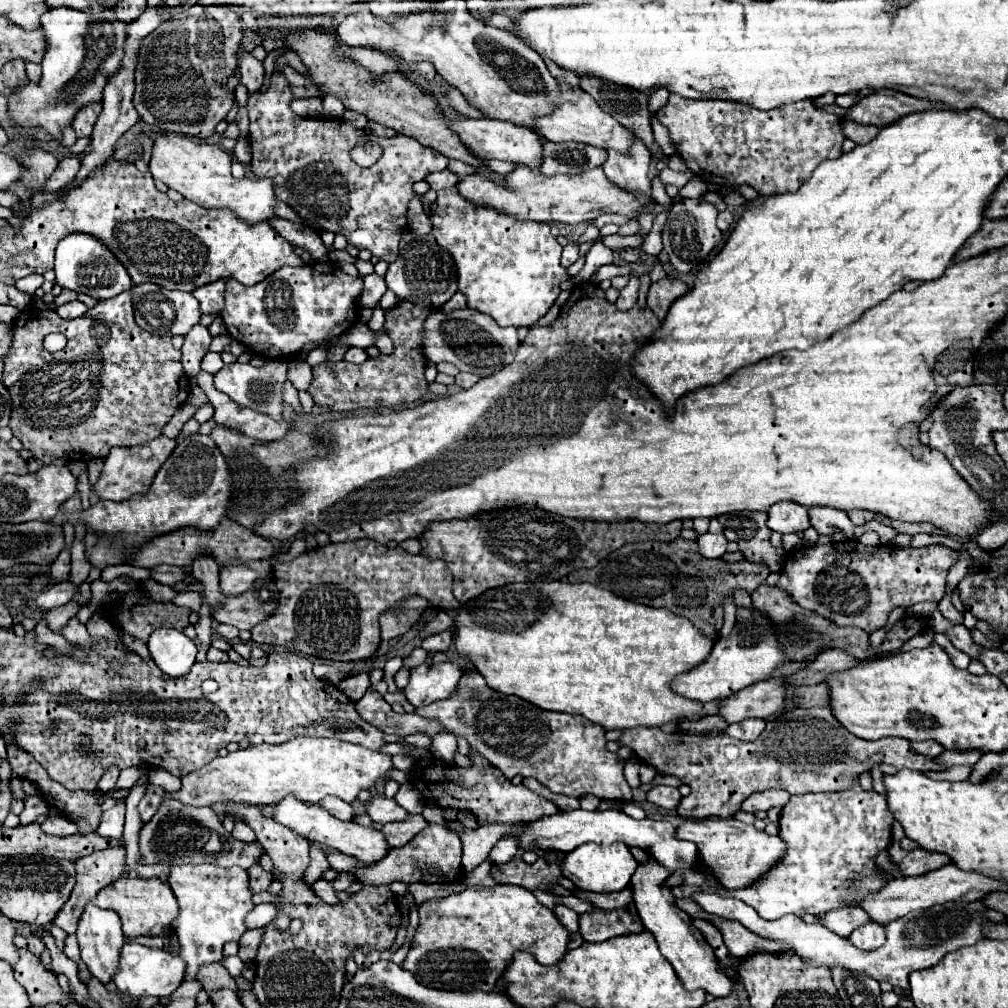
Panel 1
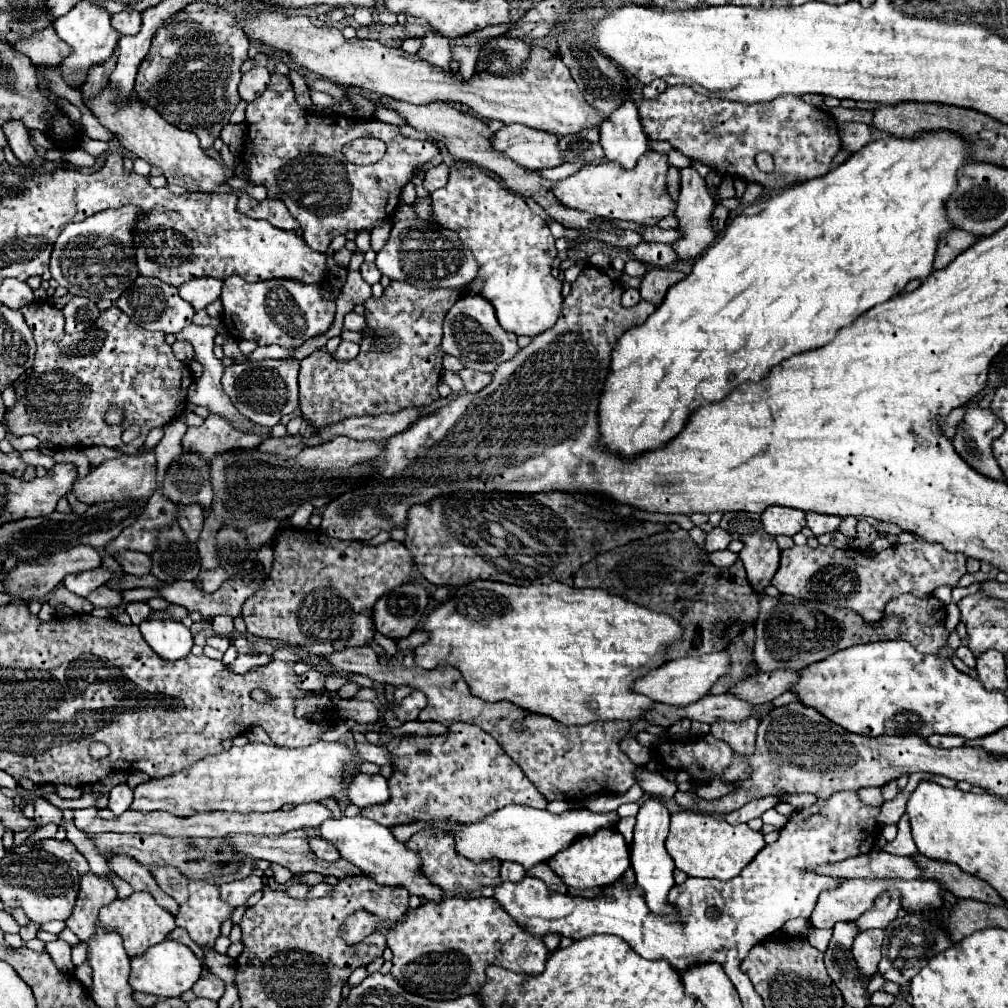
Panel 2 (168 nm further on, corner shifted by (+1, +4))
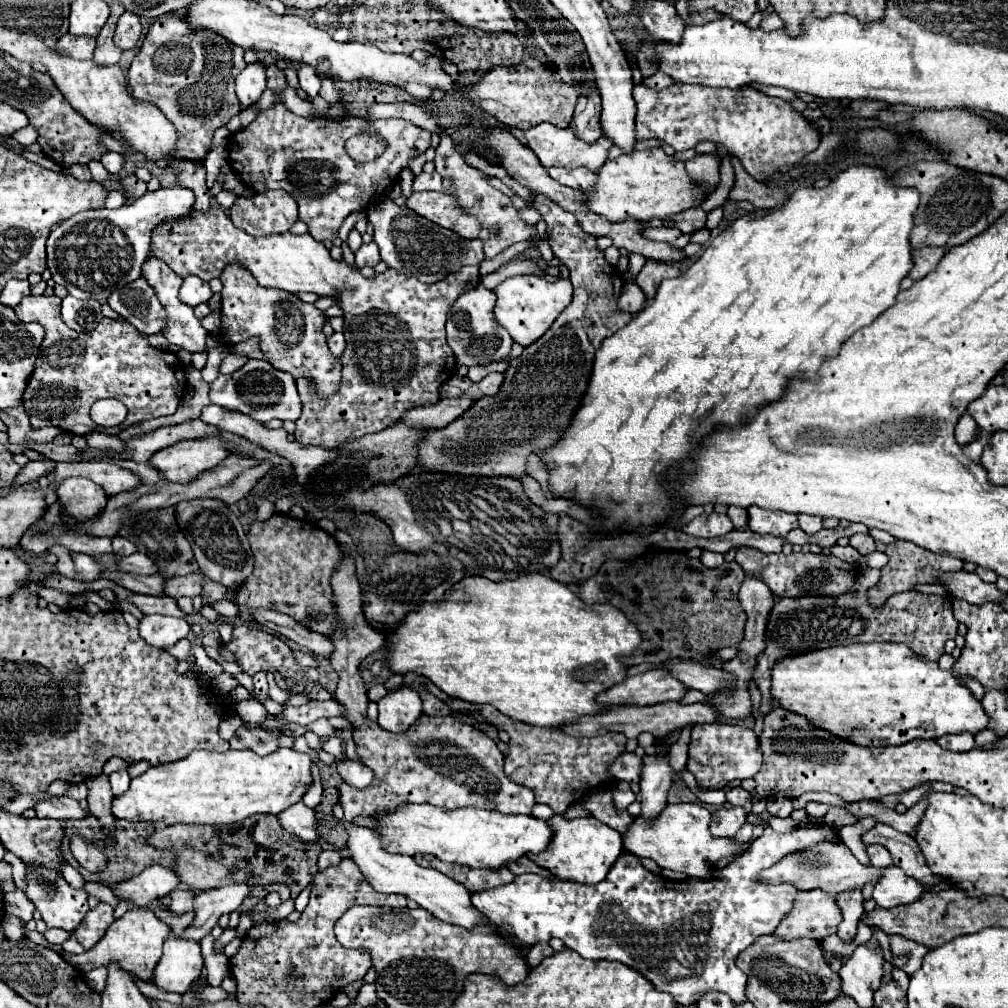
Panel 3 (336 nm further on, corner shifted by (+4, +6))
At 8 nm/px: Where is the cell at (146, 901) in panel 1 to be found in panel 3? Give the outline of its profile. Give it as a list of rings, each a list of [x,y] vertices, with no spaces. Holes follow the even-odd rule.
[[[134,906],[130,908],[124,916],[116,918],[112,922],[112,926],[108,926],[104,938],[100,938],[100,942],[92,948],[86,950],[84,954],[70,954],[70,952],[62,952],[62,956],[76,968],[80,968],[82,972],[90,972],[92,968],[104,966],[108,960],[116,960],[124,970],[136,974],[138,978],[146,980],[152,978],[152,970],[156,966],[156,962],[162,956],[162,944],[164,940],[172,934],[170,926],[166,922],[162,922],[154,910],[150,908],[142,908],[142,906]]]

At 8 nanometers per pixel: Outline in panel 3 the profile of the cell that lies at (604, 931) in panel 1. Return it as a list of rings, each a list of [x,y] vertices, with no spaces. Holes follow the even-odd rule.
[[[816,824],[814,828],[794,828],[788,834],[764,832],[752,842],[752,848],[748,852],[744,852],[724,868],[718,868],[714,876],[704,880],[668,880],[664,876],[656,876],[648,872],[634,854],[622,852],[608,876],[594,886],[564,882],[558,878],[548,880],[536,874],[522,874],[500,888],[472,894],[472,904],[500,930],[512,934],[516,940],[528,946],[548,942],[550,938],[560,938],[582,958],[618,960],[622,964],[628,964],[644,974],[658,990],[672,994],[682,1006],[696,1004],[698,998],[708,990],[724,992],[736,1004],[742,1004],[746,1002],[746,974],[736,966],[738,954],[752,946],[758,936],[772,934],[782,918],[790,914],[794,898],[800,892],[790,882],[770,884],[760,880],[758,874],[774,866],[788,854],[812,848],[820,842],[830,842],[826,834],[834,832],[834,828],[824,828],[822,824]]]

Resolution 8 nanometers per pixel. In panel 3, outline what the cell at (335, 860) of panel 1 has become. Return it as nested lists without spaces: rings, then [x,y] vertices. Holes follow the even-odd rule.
[[[296,802],[294,806],[286,808],[278,814],[280,826],[290,834],[296,834],[302,842],[320,842],[316,832],[316,816],[314,810],[306,808],[304,802]]]

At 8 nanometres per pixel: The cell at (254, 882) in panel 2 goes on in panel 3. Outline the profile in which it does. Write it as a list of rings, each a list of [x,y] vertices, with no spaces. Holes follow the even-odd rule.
[[[232,884],[232,886],[222,886],[220,890],[206,890],[196,894],[196,900],[194,900],[196,918],[186,928],[182,938],[198,942],[206,934],[210,934],[210,930],[218,924],[218,918],[226,912],[228,914],[234,912],[242,904],[242,900],[250,894],[250,890],[252,890],[250,886]]]

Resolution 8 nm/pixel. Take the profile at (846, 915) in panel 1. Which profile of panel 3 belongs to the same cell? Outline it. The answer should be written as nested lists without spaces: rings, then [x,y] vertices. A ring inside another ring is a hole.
[[[888,866],[882,874],[882,880],[874,886],[872,898],[880,908],[894,908],[898,904],[910,904],[918,900],[924,892],[924,886],[914,878],[906,876],[898,866]]]

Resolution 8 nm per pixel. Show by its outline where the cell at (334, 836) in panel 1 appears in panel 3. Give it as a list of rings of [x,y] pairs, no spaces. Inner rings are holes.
[[[346,822],[344,828],[346,828],[346,834],[348,834],[346,850],[350,852],[350,858],[358,864],[358,868],[362,870],[368,884],[372,884],[376,890],[386,892],[386,894],[390,894],[390,892],[402,894],[402,896],[414,900],[418,906],[432,912],[442,922],[458,924],[458,926],[464,926],[468,930],[472,926],[476,926],[476,922],[480,918],[480,912],[472,906],[470,894],[460,882],[440,874],[438,870],[420,866],[412,856],[386,852],[384,846],[382,846],[380,834],[372,828],[358,826],[358,824],[352,824],[352,822]]]

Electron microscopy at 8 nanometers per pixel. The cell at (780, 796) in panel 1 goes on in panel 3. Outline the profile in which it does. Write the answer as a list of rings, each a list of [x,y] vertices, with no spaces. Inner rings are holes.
[[[732,806],[732,808],[720,808],[712,814],[712,824],[710,832],[714,836],[734,836],[740,826],[746,822],[748,812],[742,806]]]

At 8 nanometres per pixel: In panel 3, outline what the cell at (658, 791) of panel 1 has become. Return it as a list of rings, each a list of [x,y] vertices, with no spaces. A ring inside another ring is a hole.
[[[622,752],[614,764],[610,766],[610,772],[616,780],[626,780],[626,782],[640,782],[642,776],[642,758],[636,756],[634,752]]]

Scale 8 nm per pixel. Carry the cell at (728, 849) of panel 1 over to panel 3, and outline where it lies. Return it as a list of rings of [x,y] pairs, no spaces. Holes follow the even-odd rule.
[[[668,804],[654,822],[640,822],[634,818],[624,836],[624,848],[634,856],[652,858],[660,868],[682,872],[690,878],[704,878],[708,870],[724,860],[738,856],[750,848],[752,842],[738,842],[736,838],[716,838],[710,832],[712,814],[700,804]]]

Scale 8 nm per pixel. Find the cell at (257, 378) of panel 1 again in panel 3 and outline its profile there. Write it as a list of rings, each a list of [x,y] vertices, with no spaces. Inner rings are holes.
[[[248,360],[240,370],[232,374],[220,374],[210,384],[210,402],[244,412],[258,422],[270,422],[272,418],[294,422],[302,412],[294,378],[282,370],[276,370],[266,360]]]

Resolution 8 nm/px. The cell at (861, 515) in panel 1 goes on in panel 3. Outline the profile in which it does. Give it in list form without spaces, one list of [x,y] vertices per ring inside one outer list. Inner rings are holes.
[[[854,534],[850,536],[850,546],[854,546],[860,554],[874,552],[874,540],[870,534]]]

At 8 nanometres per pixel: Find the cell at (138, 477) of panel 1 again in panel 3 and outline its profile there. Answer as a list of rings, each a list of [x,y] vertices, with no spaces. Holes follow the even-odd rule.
[[[66,478],[58,486],[58,500],[64,512],[78,522],[82,518],[94,518],[106,506],[106,494],[102,486],[96,486],[88,478]]]

